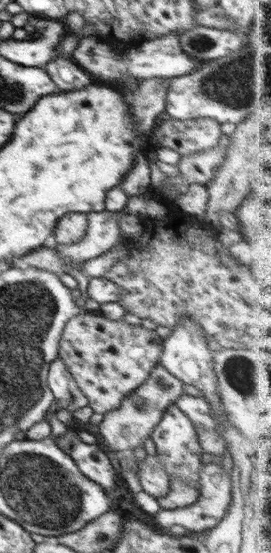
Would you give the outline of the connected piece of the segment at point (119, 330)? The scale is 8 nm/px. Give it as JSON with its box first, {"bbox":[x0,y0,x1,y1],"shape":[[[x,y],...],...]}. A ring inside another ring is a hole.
{"bbox":[59,312,162,414],"shape":[[[90,312],[73,316],[68,320],[59,346],[60,359],[66,363],[76,385],[88,398],[89,407],[98,414],[116,410],[130,392],[146,382],[151,370],[159,364],[161,354],[162,347],[156,331],[148,330],[142,325],[130,325],[124,319],[111,320],[104,315],[93,315]]]}

